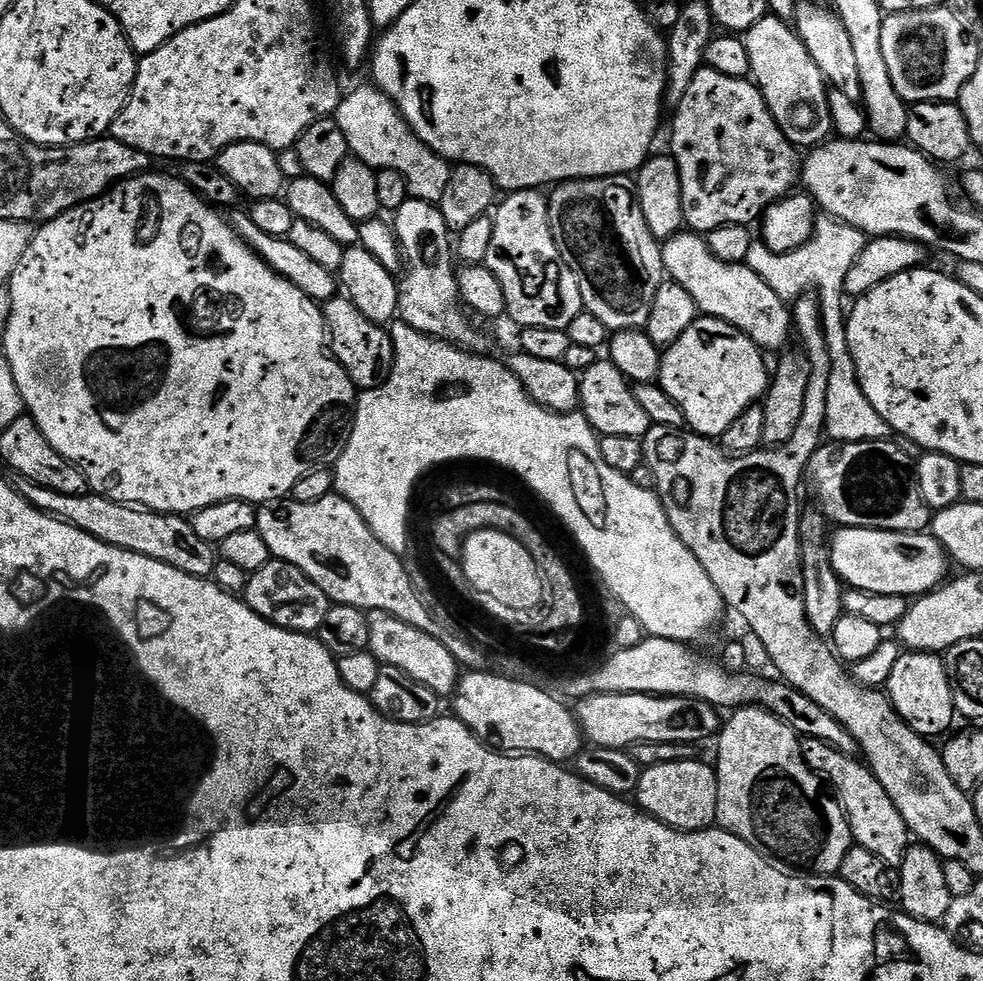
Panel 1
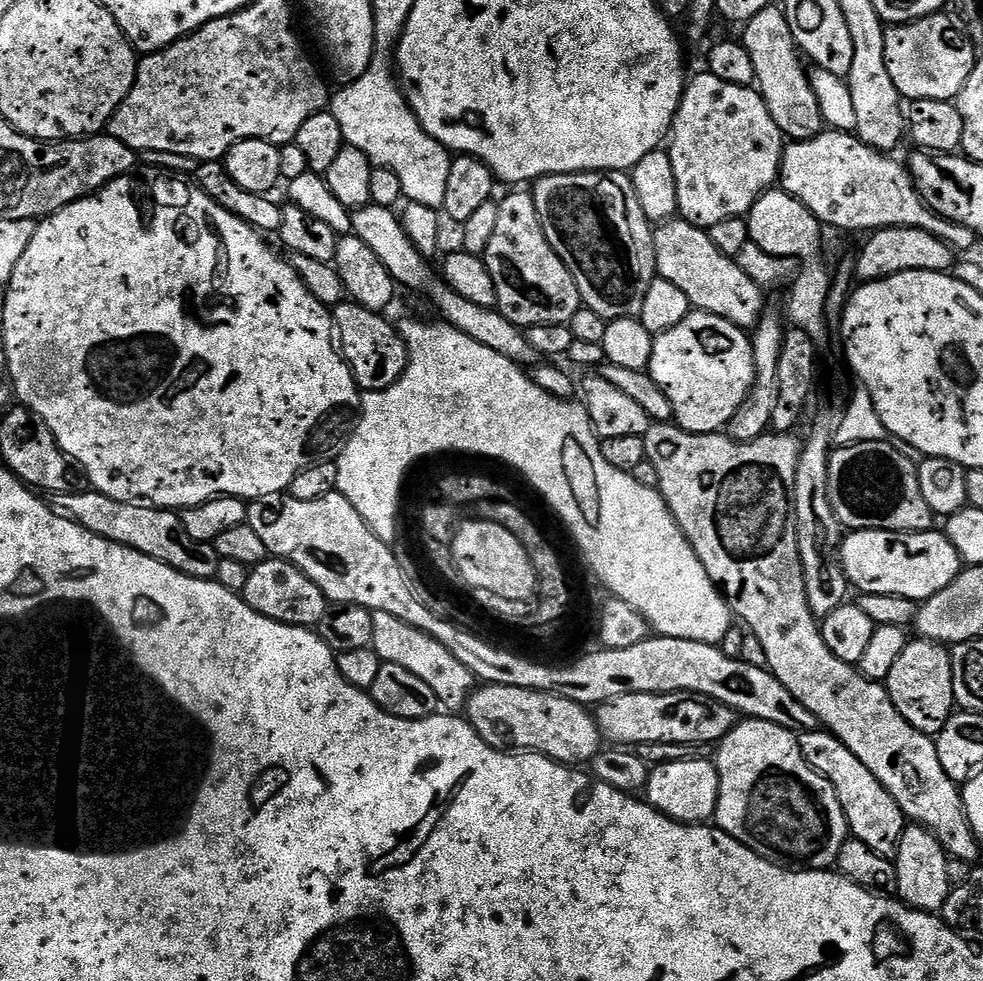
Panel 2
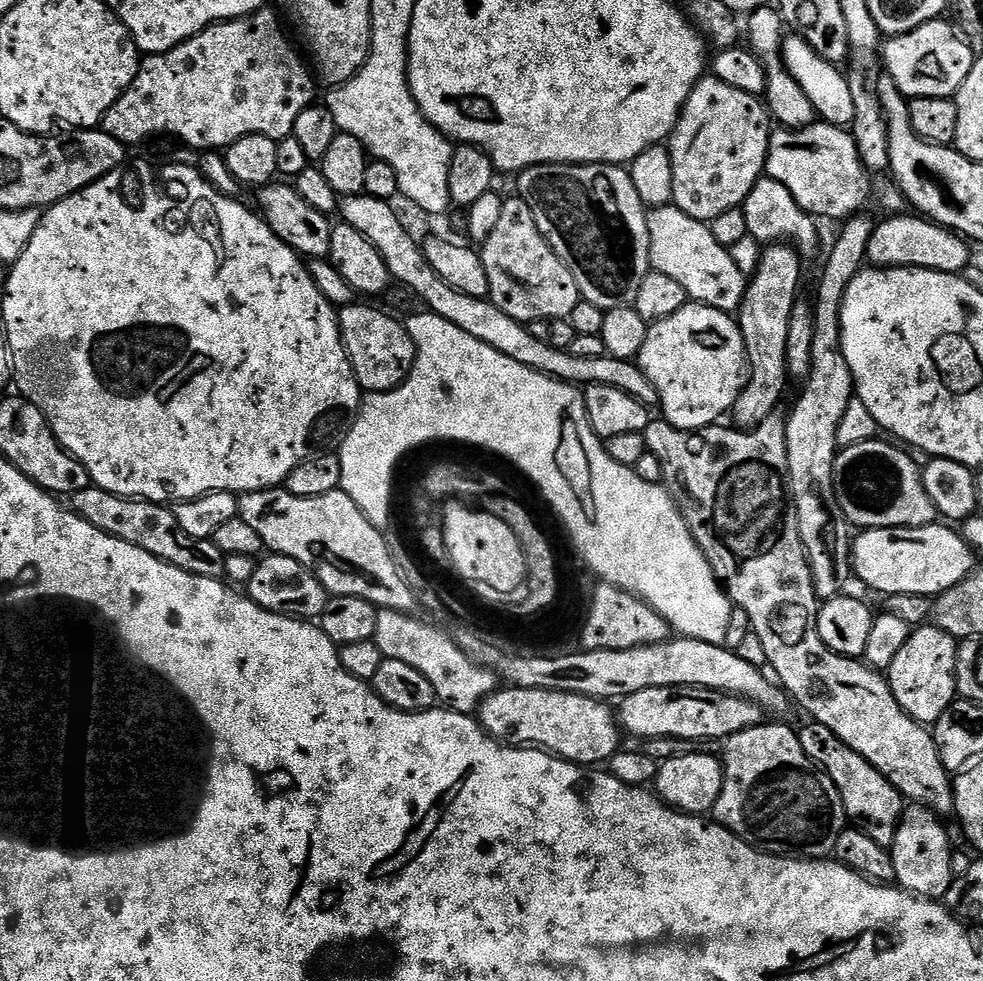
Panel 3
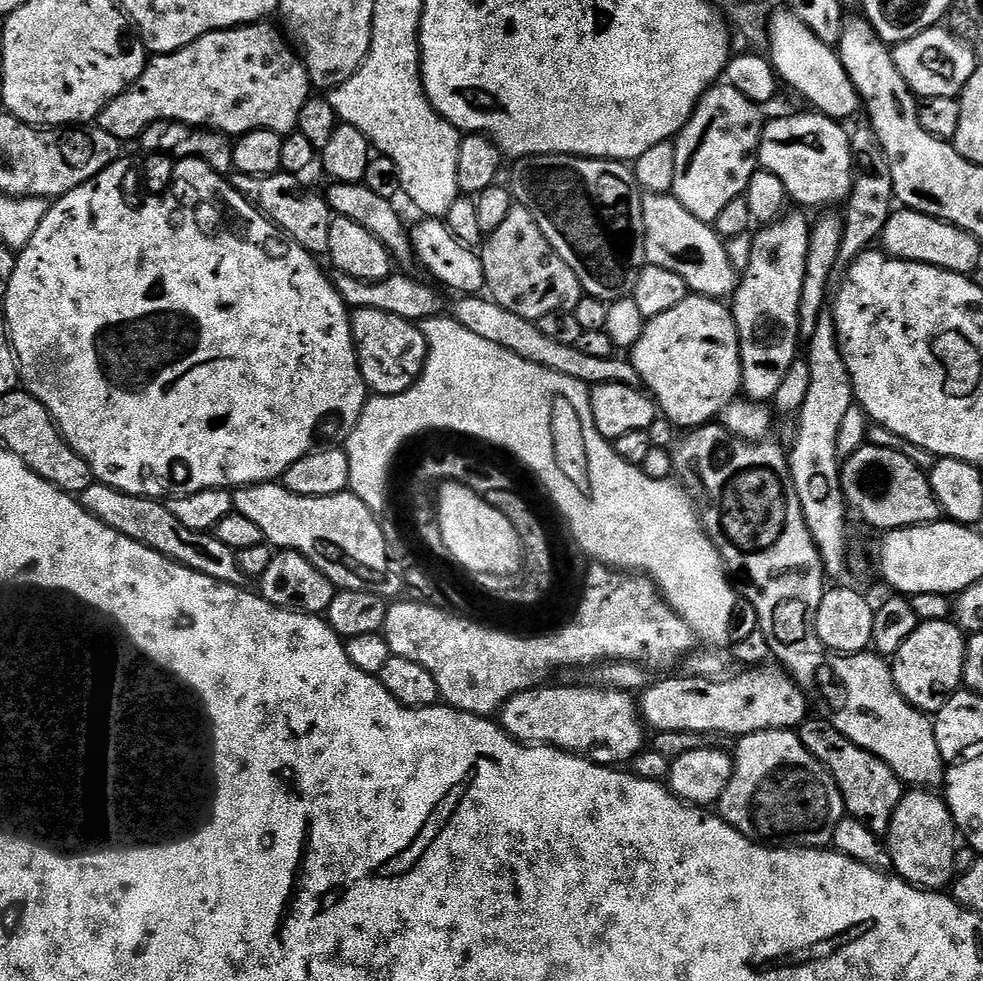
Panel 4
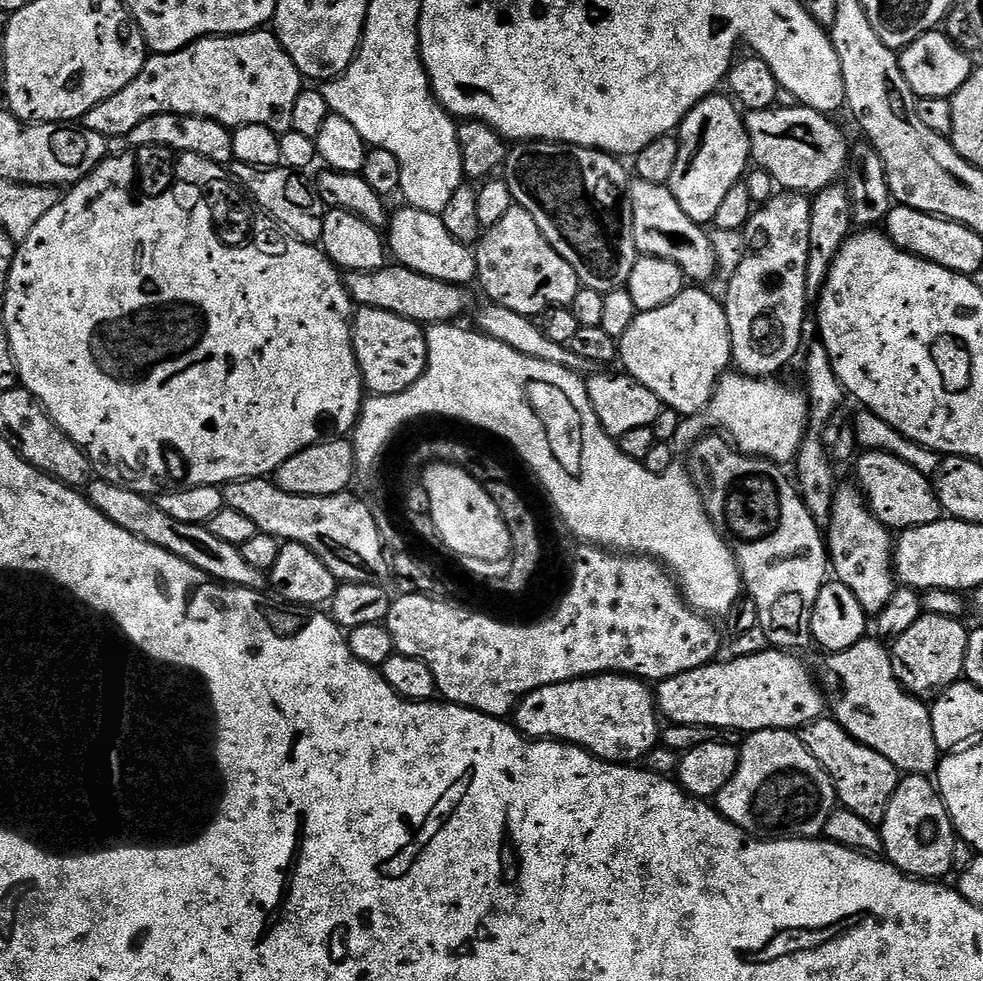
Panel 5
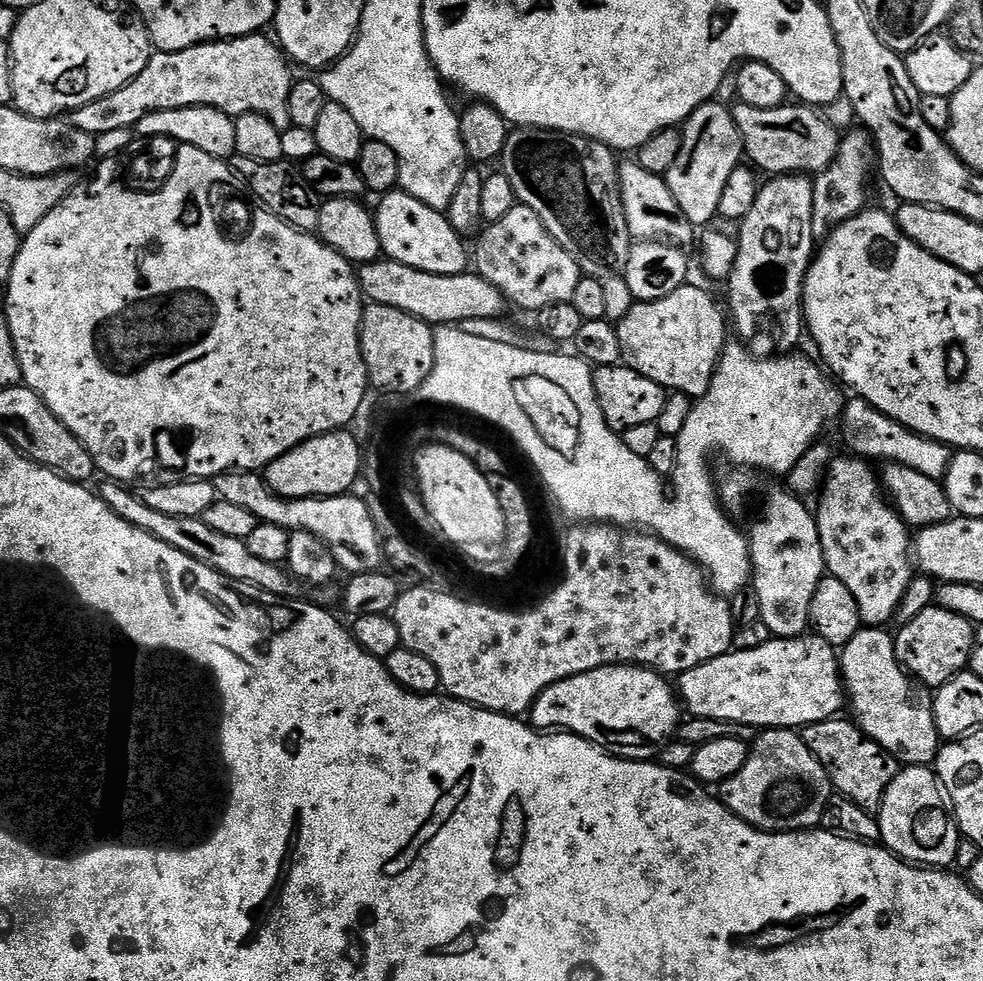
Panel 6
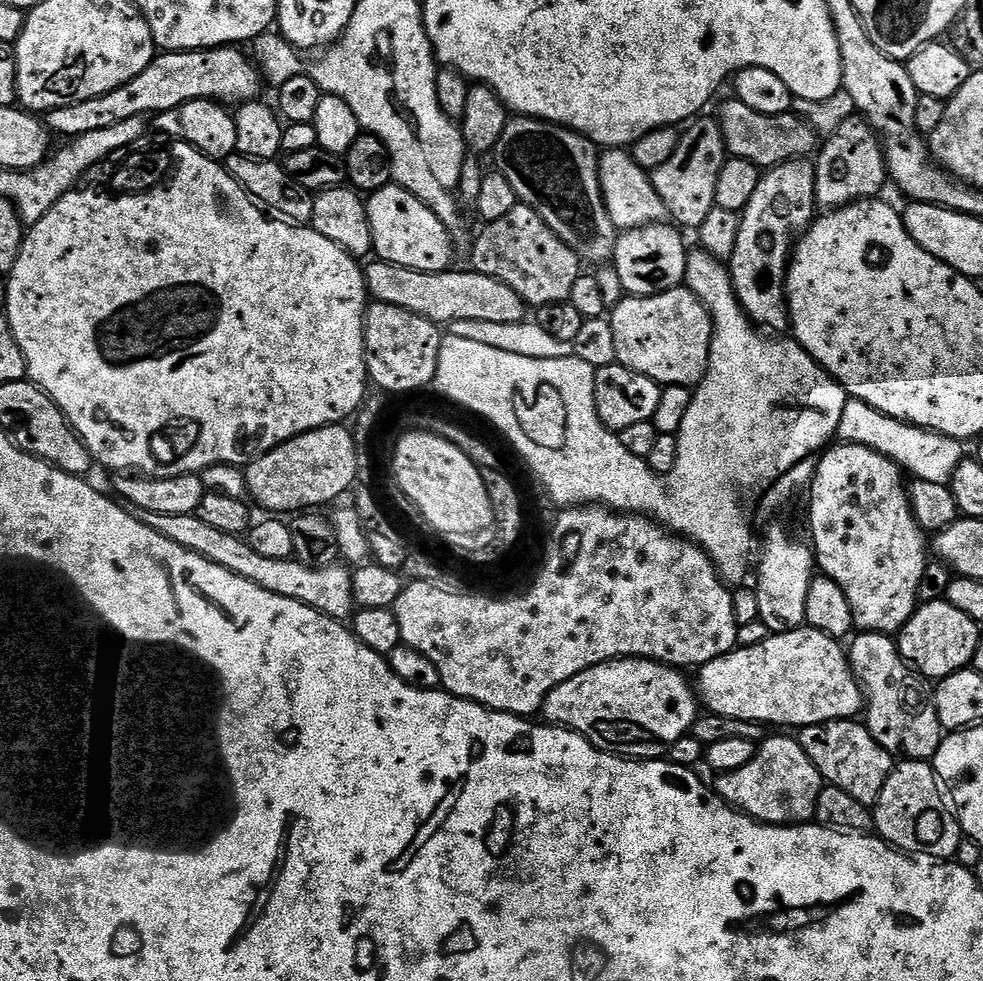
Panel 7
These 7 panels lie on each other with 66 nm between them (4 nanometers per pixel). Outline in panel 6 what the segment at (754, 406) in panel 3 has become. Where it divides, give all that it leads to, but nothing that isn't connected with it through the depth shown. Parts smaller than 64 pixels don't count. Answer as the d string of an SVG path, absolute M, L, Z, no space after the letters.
M793 174L791 176L777 176L769 179L767 182L761 183L760 193L754 202L754 206L750 209L750 214L746 214L744 220L739 221L738 228L740 228L740 236L736 240L736 261L734 262L734 270L729 274L726 287L728 287L728 308L730 313L730 324L736 327L736 332L741 341L746 342L746 347L753 356L757 358L767 358L777 354L788 354L793 351L792 348L800 340L800 335L803 337L806 332L806 325L804 323L804 279L808 273L808 266L814 259L814 237L812 234L812 215L814 214L814 190L812 189L812 180L804 174Z

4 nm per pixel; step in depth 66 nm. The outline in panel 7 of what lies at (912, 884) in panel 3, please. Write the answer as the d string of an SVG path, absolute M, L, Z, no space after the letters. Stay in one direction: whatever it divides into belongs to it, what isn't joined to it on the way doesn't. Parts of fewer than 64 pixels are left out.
M901 759L893 767L874 806L874 828L893 848L932 860L952 860L962 839L960 821L942 791L935 768L926 760Z

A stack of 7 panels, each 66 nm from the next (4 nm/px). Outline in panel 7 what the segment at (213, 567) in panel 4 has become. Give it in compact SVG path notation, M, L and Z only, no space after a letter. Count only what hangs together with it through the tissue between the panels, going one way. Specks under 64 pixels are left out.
M140 512L139 517L143 524L150 526L158 534L178 542L178 546L182 546L218 566L226 566L226 570L262 586L262 590L270 590L270 594L282 594L282 598L294 598L294 602L302 602L341 622L351 621L357 611L353 569L347 563L337 562L330 566L311 568L295 558L291 560L266 558L263 554L250 550L247 539L243 535L226 534L226 530L217 530L216 527L209 526L195 514L187 516L186 514Z

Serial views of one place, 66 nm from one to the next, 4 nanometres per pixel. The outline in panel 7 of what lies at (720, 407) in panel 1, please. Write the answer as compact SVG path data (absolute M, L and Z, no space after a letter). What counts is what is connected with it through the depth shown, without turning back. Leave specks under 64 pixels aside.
M687 286L671 288L662 294L654 294L653 296L630 296L625 295L623 300L619 300L617 304L611 305L610 319L612 329L614 330L614 354L616 355L616 363L626 366L630 370L638 370L638 374L646 374L646 378L650 378L655 384L667 386L673 384L676 388L688 388L699 384L704 372L708 368L708 359L710 358L710 342L712 341L712 319L706 310L703 302L692 293Z

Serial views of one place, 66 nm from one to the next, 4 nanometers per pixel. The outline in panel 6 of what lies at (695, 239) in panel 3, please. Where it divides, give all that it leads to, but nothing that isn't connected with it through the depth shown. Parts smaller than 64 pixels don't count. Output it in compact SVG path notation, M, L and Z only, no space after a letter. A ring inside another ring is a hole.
M635 162L621 163L620 171L620 202L626 218L628 232L633 241L659 240L661 244L685 246L693 243L694 225L680 213L678 202L670 194L667 179L658 174L650 174L642 170L642 166ZM693 232L693 236L692 236Z

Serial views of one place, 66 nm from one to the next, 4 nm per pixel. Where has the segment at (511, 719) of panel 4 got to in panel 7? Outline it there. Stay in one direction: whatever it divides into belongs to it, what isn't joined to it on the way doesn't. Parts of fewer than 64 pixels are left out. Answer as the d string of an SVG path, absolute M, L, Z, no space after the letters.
M611 660L590 670L582 670L582 674L574 674L574 678L550 690L542 716L553 726L571 728L579 736L586 737L593 746L613 756L633 760L659 760L671 744L678 742L678 738L691 733L692 723L698 715L698 693L693 681L684 676L687 675L681 669L673 668L670 664L660 664L656 660Z

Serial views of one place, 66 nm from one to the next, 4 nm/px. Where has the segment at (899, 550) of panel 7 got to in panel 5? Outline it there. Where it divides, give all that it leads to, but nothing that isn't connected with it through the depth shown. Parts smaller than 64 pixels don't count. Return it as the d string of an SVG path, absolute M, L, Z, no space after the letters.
M837 487L832 512L826 521L826 543L831 571L836 571L835 579L844 584L858 602L862 602L864 612L881 612L890 602L890 594L898 587L894 579L894 536L868 509L859 488Z

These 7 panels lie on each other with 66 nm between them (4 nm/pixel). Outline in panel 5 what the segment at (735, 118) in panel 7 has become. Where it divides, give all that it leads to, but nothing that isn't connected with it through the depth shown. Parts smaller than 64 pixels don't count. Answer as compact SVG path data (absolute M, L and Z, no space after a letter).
M773 106L766 110L748 112L744 116L744 125L750 138L752 147L752 160L755 161L763 171L768 172L773 181L781 189L801 194L815 194L829 188L831 184L841 179L848 162L849 141L844 141L844 136L831 124L829 117L823 112L816 112L813 108L803 106L792 106L796 108L780 108Z

